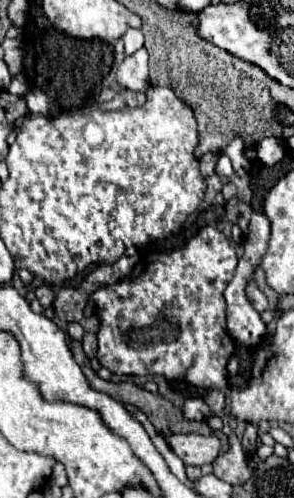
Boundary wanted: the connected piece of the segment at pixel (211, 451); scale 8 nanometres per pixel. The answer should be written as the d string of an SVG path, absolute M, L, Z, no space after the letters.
M196 432L168 434L166 442L186 466L202 466L214 462L214 458L220 452L220 440L214 434L212 436L202 436Z

